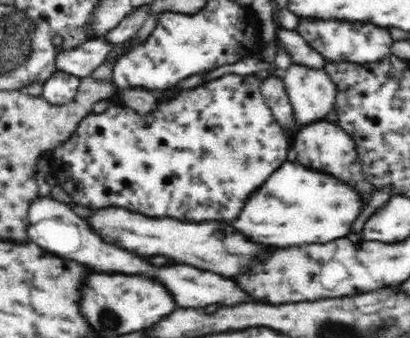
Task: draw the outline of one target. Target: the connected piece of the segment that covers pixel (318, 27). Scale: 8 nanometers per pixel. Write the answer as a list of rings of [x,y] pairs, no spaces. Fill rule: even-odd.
[[[300,20],[297,33],[306,39],[308,44],[318,49],[326,56],[326,60],[352,60],[358,63],[374,63],[386,59],[392,54],[392,39],[389,31],[382,31],[378,27],[368,27],[363,23],[350,23],[348,21],[314,22]]]

